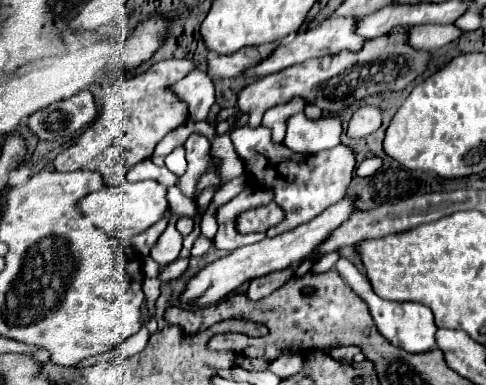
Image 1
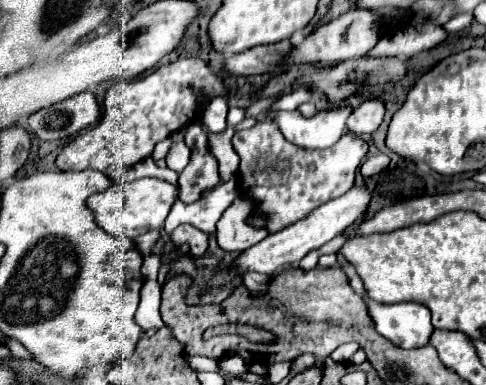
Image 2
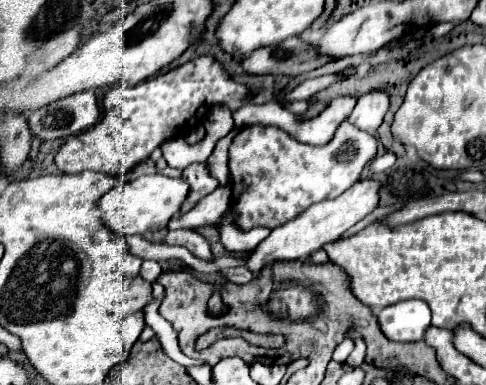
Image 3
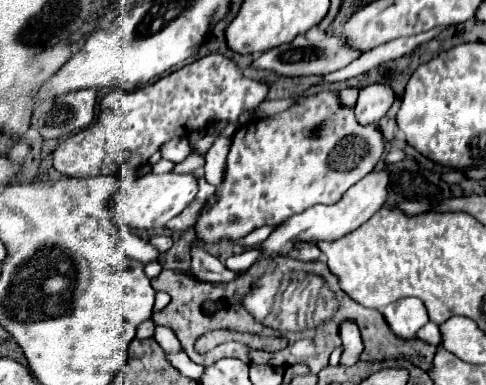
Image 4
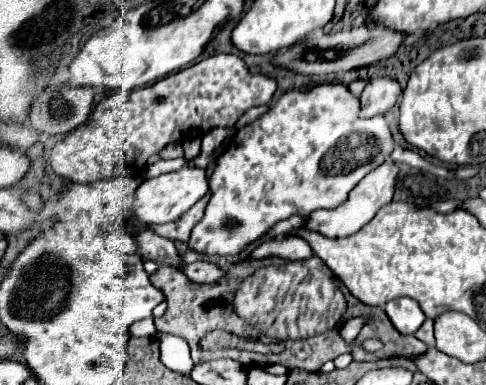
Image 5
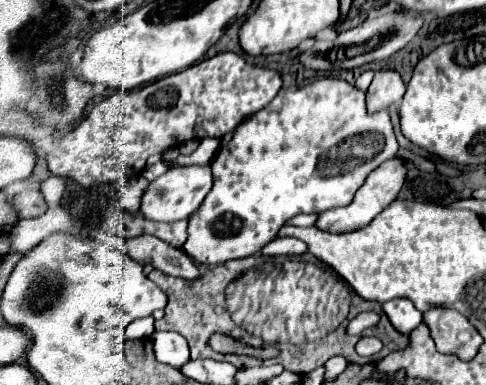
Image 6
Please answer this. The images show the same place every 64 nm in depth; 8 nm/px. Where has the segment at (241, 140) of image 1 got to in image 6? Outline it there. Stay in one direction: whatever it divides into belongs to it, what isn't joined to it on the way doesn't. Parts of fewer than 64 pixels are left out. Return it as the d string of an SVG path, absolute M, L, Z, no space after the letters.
M320 78L294 92L280 90L266 108L250 114L234 130L232 138L218 150L218 156L212 162L212 192L188 218L188 240L182 250L198 266L214 266L258 254L276 238L278 228L290 218L298 214L320 214L330 208L350 204L368 174L384 160L394 158L398 148L388 110L368 112L366 92L342 78Z

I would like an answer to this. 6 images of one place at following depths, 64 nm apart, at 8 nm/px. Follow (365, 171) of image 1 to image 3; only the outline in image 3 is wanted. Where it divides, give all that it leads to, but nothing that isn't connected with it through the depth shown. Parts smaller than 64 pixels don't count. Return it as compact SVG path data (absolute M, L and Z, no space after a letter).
M391 152L378 155L370 162L369 169L373 173L380 173L390 168L396 161L396 156Z

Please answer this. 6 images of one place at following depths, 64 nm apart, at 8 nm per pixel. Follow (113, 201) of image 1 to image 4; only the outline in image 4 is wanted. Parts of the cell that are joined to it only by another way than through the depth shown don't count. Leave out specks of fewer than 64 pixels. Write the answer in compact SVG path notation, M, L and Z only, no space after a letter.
M146 174L128 188L120 188L114 196L114 222L120 230L162 230L178 216L198 194L198 178L194 174Z

